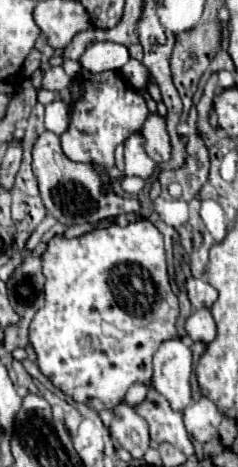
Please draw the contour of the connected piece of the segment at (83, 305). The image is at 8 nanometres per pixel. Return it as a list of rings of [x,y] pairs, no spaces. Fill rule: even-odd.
[[[140,218],[128,226],[112,224],[78,238],[56,234],[48,240],[48,248],[42,254],[42,272],[46,278],[46,302],[30,324],[30,344],[38,356],[40,372],[74,402],[82,402],[98,412],[120,404],[134,382],[148,386],[152,356],[162,342],[176,338],[178,318],[178,298],[170,288],[164,240],[156,226]]]

